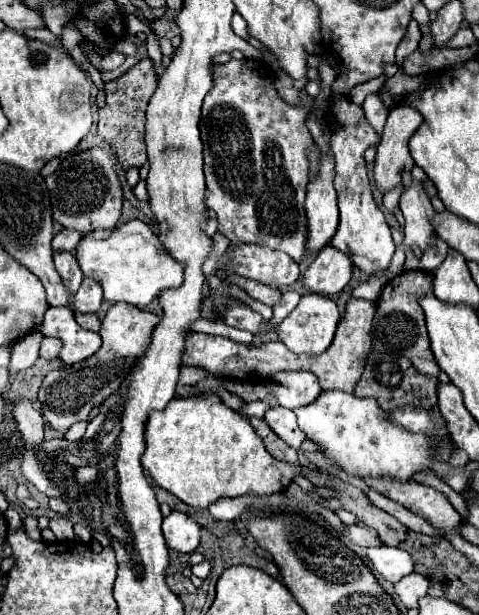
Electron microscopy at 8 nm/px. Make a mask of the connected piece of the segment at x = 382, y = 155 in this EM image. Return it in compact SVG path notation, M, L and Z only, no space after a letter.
M395 105L389 111L381 141L377 145L373 177L377 189L391 191L401 183L401 173L415 165L407 147L409 137L421 125L421 113L407 105Z

